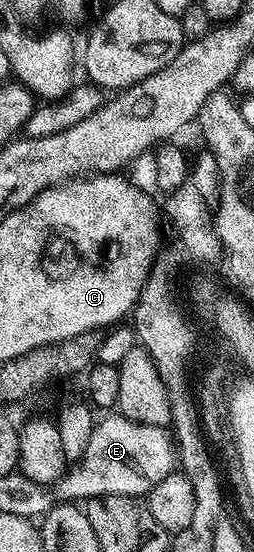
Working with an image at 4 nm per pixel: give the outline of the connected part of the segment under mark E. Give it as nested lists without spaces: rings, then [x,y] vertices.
[[[119,412],[109,413],[92,427],[90,444],[72,469],[56,484],[54,493],[64,504],[76,504],[81,500],[121,494],[122,496],[147,496],[154,484],[166,480],[177,469],[178,455],[174,438],[163,426],[138,424]]]

